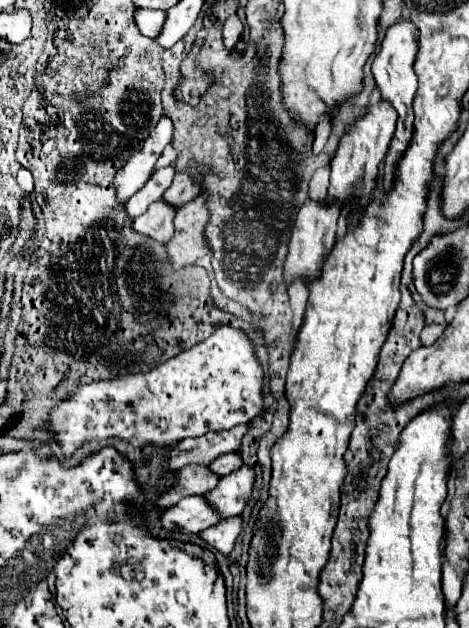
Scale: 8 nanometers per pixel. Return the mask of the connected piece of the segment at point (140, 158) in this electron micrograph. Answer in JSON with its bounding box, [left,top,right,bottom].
[116,116,172,204]

